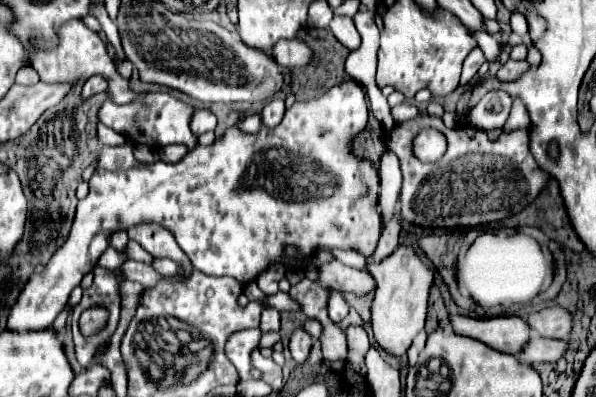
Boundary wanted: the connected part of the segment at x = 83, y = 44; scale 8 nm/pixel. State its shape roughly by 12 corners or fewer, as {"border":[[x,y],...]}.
{"border":[[80,19],[58,31],[56,49],[32,41],[30,65],[44,83],[108,79],[114,103],[138,93],[116,71],[104,41]]}

